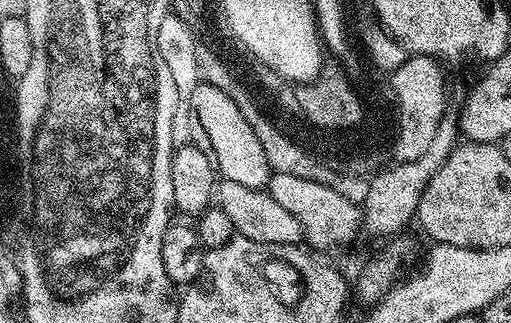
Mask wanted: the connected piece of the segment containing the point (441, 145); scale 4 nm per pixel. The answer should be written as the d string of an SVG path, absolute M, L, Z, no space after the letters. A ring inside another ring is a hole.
M445 113L444 119L438 124L438 132L434 132L434 140L430 140L430 148L426 148L426 152L422 152L422 156L418 156L418 160L410 160L399 164L392 164L389 170L384 170L372 183L368 186L368 195L362 201L362 222L372 234L392 234L388 236L396 236L401 233L400 230L409 221L410 223L416 217L416 209L418 208L418 200L422 196L422 192L426 188L426 184L430 184L430 180L434 176L436 170L447 158L452 155L452 151L458 145L458 118L455 113Z

